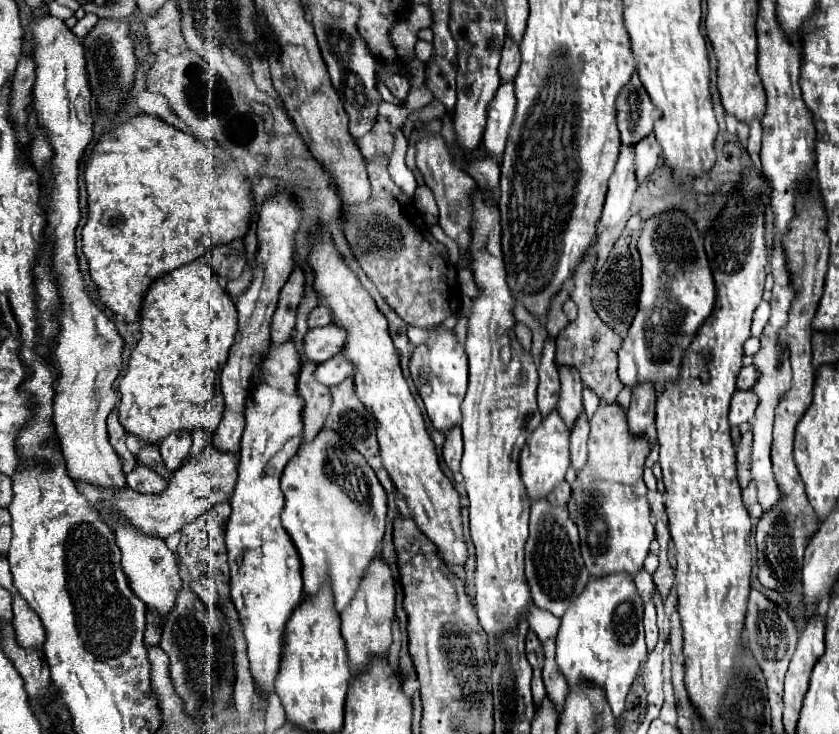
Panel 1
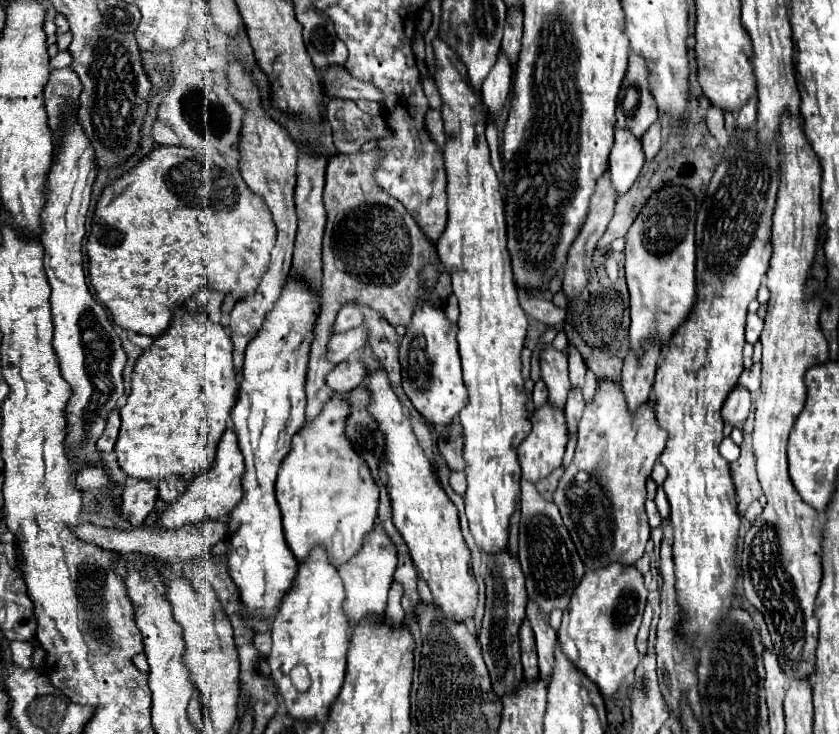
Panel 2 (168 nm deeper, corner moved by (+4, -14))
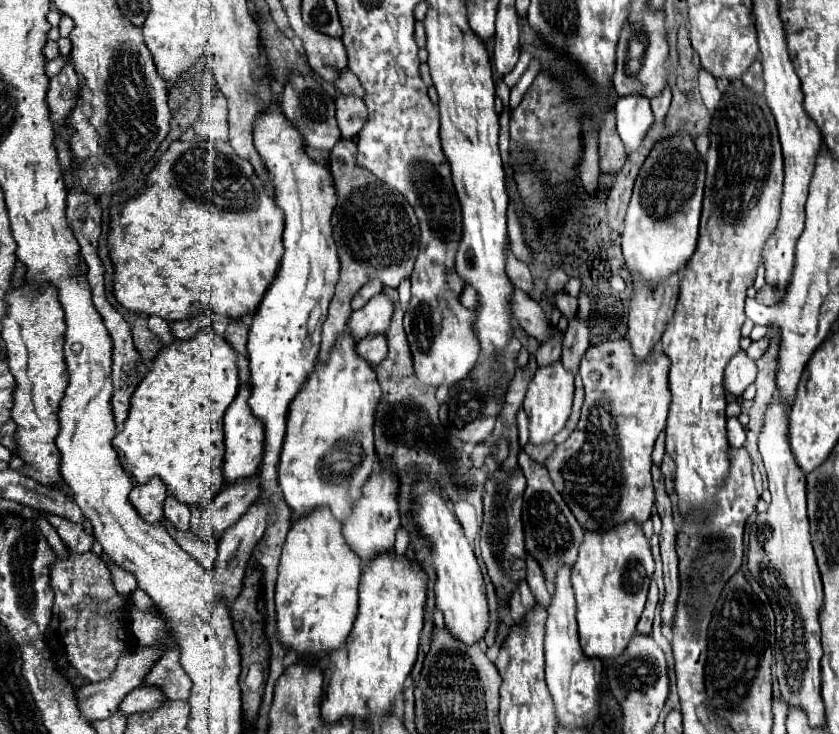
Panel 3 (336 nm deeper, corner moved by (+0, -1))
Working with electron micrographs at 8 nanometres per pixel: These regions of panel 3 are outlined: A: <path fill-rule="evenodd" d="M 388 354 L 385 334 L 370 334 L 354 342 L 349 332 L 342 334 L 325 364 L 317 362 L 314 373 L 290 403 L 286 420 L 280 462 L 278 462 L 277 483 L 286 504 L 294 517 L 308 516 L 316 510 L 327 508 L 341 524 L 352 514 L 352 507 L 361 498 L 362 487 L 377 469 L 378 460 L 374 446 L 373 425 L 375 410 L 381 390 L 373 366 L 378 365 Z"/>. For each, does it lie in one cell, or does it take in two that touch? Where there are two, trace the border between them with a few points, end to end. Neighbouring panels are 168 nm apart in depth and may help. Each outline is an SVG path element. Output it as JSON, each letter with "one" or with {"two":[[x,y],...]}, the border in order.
{"A":{"two":[[355,342],[355,352],[372,366]]}}

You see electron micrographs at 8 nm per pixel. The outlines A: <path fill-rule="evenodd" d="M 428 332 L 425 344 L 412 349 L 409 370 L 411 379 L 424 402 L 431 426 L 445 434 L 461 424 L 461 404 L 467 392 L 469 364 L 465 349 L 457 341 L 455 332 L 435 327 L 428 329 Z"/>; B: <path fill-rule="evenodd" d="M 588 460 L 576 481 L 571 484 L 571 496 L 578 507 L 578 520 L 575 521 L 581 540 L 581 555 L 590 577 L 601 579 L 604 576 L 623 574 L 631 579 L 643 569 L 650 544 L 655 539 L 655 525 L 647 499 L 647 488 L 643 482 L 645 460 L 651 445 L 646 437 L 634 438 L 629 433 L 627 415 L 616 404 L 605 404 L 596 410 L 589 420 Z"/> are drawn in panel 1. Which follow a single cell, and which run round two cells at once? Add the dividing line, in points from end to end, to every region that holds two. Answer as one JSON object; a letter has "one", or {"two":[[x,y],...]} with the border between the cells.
{"A":"one","B":"one"}

